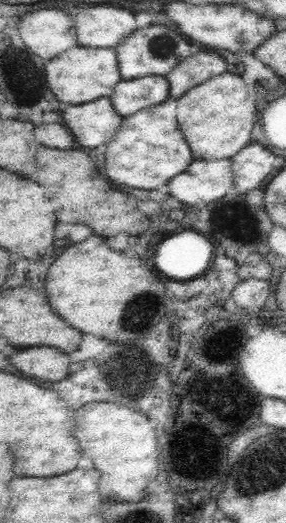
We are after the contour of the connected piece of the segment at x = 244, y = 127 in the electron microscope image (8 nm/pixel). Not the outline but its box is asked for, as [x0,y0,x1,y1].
[176,72,257,160]

